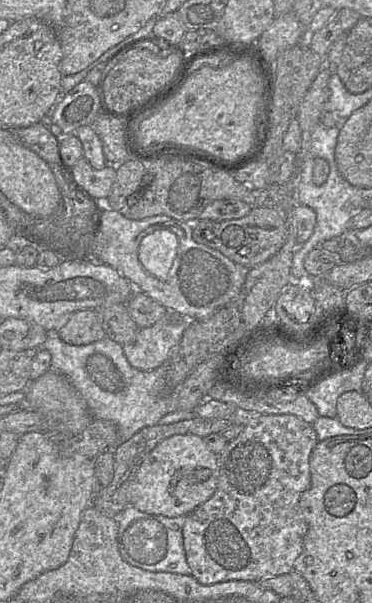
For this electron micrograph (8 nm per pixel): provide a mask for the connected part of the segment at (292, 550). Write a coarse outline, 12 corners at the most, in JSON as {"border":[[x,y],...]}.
{"border":[[247,417],[213,496],[186,516],[202,585],[289,574],[319,442]]}

